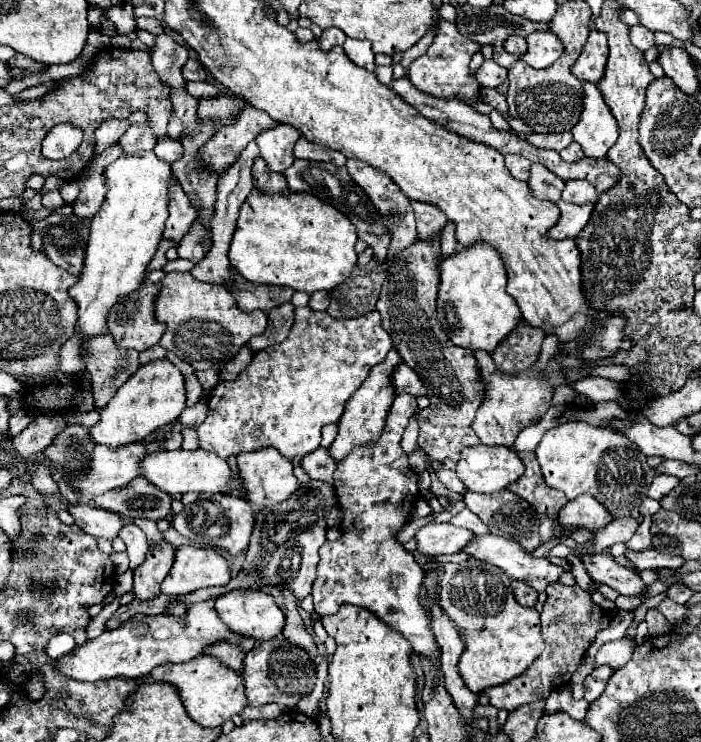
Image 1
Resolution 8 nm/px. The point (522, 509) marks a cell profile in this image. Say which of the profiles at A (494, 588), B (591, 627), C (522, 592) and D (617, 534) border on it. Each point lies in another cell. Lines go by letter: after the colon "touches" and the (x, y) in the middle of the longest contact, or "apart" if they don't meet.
A: apart
B: apart
C: apart
D: apart

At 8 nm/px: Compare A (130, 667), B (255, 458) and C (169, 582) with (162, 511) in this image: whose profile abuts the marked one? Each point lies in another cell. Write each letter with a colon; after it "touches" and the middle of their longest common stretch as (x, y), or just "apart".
A: apart
B: apart
C: apart

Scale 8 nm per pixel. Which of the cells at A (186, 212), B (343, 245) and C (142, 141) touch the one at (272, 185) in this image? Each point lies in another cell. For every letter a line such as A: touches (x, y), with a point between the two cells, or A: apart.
A: apart
B: touches (272, 193)
C: apart

